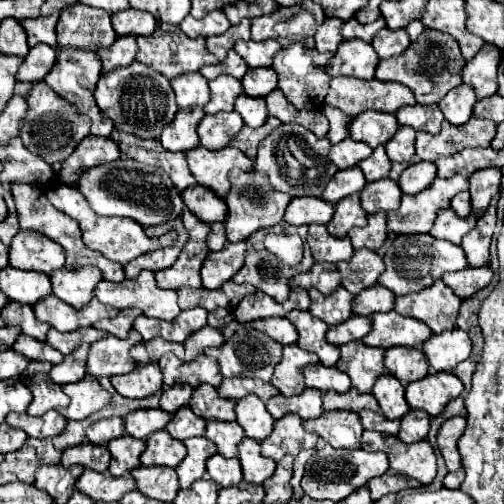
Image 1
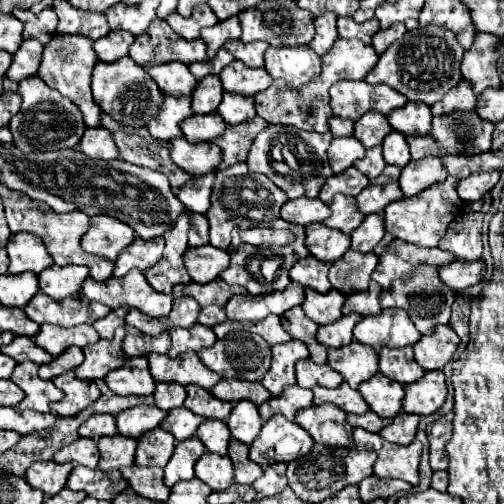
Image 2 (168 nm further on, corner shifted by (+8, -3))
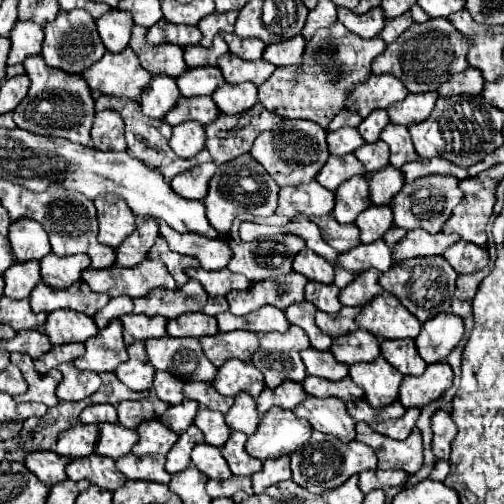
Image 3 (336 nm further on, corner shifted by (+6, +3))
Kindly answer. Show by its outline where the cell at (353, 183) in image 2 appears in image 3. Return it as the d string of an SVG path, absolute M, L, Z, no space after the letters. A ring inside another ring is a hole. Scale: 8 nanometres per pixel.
M346 154L342 158L330 156L326 166L316 176L316 182L334 192L342 182L346 182L346 180L350 180L354 176L364 176L364 174L366 174L366 170L364 170L362 162L354 154Z

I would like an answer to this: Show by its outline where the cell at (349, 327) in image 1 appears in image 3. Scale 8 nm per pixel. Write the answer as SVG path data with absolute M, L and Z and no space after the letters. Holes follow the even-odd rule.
M344 306L336 314L326 314L326 312L318 310L316 312L316 326L332 338L342 336L342 334L350 334L350 332L358 330L358 326L354 322L358 312L360 312L360 308L348 308L348 306Z

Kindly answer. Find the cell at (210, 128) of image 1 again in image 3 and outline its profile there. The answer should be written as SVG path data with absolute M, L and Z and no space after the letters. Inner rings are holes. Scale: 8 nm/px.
M180 98L176 108L170 110L170 114L166 114L164 120L170 126L178 126L188 120L196 120L206 126L208 122L214 122L214 118L218 116L220 116L220 110L212 98Z

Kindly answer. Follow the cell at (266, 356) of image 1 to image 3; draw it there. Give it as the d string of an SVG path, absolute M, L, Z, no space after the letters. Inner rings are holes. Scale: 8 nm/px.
M248 330L234 332L218 332L214 336L202 336L200 344L206 358L220 368L226 360L238 358L242 362L250 362L254 352L258 350L258 336Z

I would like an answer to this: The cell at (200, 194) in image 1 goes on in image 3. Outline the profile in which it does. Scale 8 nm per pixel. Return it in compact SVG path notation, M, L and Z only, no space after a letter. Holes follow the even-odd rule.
M208 162L208 164L200 164L192 170L186 170L182 174L178 174L170 186L174 188L174 192L182 198L188 198L188 200L202 200L206 198L206 190L208 190L208 182L210 178L214 176L216 172L216 164L214 162Z

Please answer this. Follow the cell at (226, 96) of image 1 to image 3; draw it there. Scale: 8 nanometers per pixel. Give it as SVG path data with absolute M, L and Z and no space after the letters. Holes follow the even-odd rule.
M200 66L186 70L178 80L178 90L182 90L182 96L196 98L196 96L212 96L214 90L218 90L226 80L222 78L222 72L214 66Z

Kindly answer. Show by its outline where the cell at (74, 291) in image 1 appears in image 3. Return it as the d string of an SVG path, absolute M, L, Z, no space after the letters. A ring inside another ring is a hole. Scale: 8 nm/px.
M48 254L40 262L42 282L52 288L68 288L80 280L82 270L86 270L88 266L90 266L90 258L86 254L64 256L64 258L56 254Z

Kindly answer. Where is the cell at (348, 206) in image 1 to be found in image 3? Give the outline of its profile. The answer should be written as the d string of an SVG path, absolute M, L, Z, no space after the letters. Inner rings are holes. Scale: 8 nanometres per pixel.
M362 176L350 178L348 182L342 182L336 190L336 206L332 210L332 216L340 222L354 222L356 216L370 206L370 196L368 196L368 184Z

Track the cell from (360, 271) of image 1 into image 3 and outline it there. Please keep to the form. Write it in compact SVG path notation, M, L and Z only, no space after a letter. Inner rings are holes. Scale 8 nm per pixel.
M384 240L372 242L372 244L360 244L354 250L348 250L346 254L338 256L336 262L336 286L344 288L346 282L352 282L354 276L378 268L380 272L390 270L390 248L384 244Z

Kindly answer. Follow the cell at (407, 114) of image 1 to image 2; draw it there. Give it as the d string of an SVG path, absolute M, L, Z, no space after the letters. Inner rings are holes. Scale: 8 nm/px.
M408 102L406 106L392 110L388 114L388 122L394 130L402 132L404 136L428 134L430 132L430 122L432 122L430 106Z

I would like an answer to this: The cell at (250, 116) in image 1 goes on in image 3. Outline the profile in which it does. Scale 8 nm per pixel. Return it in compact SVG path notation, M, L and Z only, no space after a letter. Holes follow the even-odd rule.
M244 82L240 86L224 84L212 94L212 100L218 104L222 114L242 114L258 102L256 86L250 82Z

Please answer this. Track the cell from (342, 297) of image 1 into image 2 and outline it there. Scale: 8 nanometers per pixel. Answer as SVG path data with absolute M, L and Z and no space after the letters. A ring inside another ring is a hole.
M306 288L306 300L302 304L302 310L316 324L332 324L342 316L342 304L344 304L344 296L334 288L326 294Z

